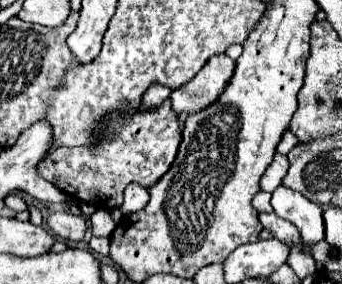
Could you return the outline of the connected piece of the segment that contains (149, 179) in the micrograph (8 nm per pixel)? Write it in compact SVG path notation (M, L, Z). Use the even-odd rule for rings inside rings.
M170 99L154 109L138 107L126 111L126 115L124 111L114 111L106 121L110 121L106 123L110 125L110 131L106 131L106 137L102 135L94 145L58 147L48 151L48 155L38 163L38 175L78 201L92 203L100 209L104 209L104 205L106 209L116 209L122 203L122 191L128 183L136 181L150 187L166 173L176 157L182 135Z

